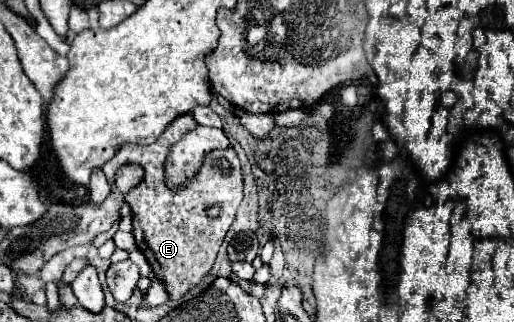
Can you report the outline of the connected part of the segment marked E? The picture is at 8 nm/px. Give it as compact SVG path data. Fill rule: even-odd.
M182 115L152 145L120 147L114 159L110 159L102 167L108 179L114 179L116 169L124 163L138 163L146 171L144 181L134 187L134 191L130 189L130 193L126 193L126 203L130 205L134 219L132 233L136 237L138 249L148 257L154 275L164 283L170 299L174 301L184 297L192 287L196 287L212 269L218 247L222 245L224 235L234 223L244 189L240 159L232 147L212 151L188 189L176 193L166 189L166 185L162 183L162 163L166 161L170 147L178 139L182 139L182 135L186 135L192 127L192 115Z

